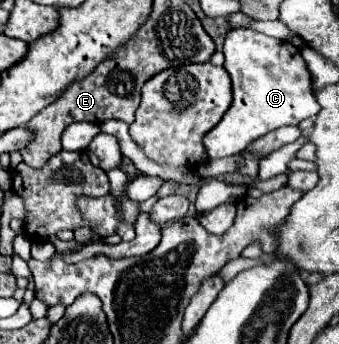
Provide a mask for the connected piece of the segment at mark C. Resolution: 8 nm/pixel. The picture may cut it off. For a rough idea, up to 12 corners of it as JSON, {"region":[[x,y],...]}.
{"region":[[229,30],[233,102],[209,158],[317,116],[299,48]]}

